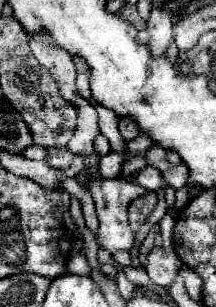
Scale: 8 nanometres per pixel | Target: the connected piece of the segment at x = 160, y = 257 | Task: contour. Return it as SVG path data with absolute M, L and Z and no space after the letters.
M153 248L147 260L147 274L156 285L167 287L179 274L181 260L173 248Z

